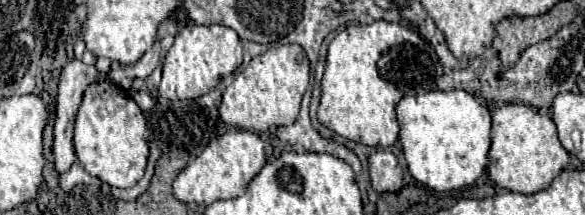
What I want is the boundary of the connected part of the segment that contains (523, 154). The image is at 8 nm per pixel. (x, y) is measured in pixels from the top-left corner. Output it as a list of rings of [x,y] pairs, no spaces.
[[[505,104],[491,114],[491,148],[489,148],[489,178],[519,194],[535,194],[545,190],[551,180],[569,164],[569,154],[557,138],[555,124],[549,116],[541,116],[525,104]]]

